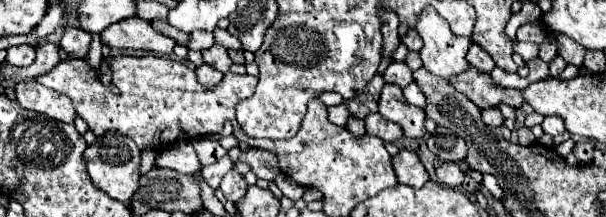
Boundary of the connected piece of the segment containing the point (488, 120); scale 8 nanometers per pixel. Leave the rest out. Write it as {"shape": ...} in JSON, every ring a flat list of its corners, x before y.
{"shape":[[487,108,487,110,481,110,481,118,487,126,501,126,503,124,503,116,497,108]]}

